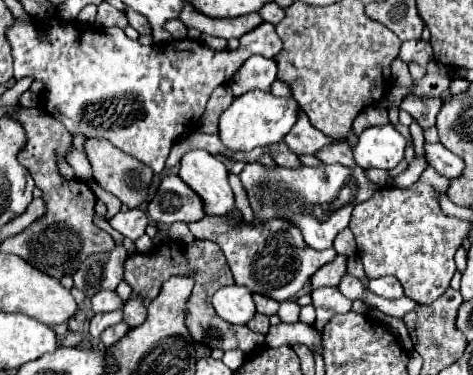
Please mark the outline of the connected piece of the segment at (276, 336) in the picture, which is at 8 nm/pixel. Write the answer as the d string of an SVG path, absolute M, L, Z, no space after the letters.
M302 321L286 325L280 323L276 327L270 327L266 335L268 347L280 347L280 345L298 345L304 343L318 355L322 355L322 333L314 325L306 325Z

